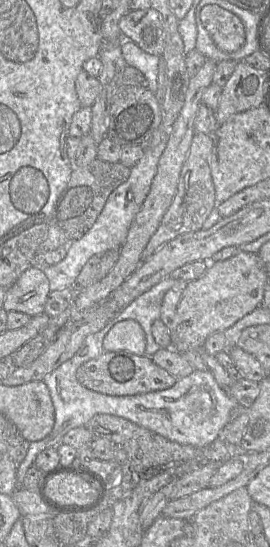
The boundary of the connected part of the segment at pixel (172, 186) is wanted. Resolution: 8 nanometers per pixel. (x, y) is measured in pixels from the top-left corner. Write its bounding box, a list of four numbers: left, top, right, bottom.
[74,58,216,312]

